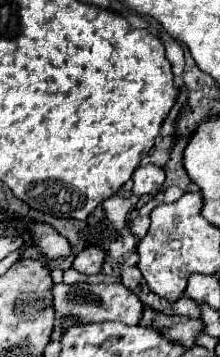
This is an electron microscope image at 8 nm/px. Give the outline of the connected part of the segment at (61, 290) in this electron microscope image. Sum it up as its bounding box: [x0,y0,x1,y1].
[53,283,143,325]

